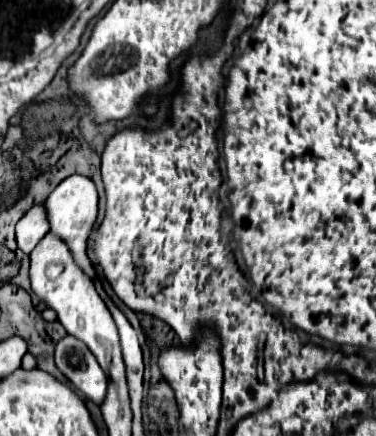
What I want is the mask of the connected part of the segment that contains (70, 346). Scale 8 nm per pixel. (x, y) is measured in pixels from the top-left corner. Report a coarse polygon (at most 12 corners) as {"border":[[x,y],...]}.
{"border":[[83,341],[55,345],[57,369],[93,403],[107,377]]}

